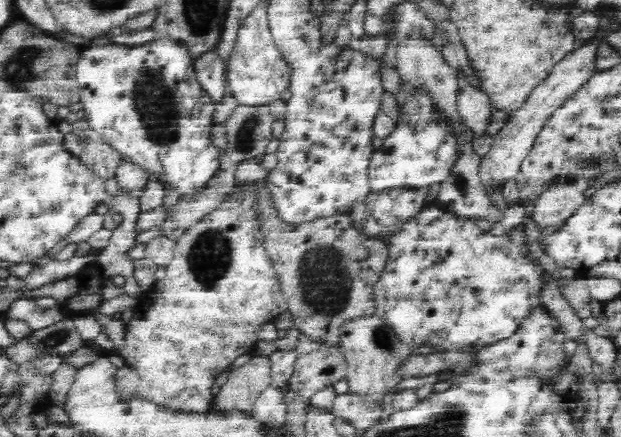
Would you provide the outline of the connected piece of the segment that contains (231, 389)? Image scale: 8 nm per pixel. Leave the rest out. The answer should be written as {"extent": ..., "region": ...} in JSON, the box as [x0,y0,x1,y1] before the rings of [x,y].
{"extent":[210,352,271,414],"region":[[[258,352],[245,365],[235,367],[210,401],[212,411],[241,410],[251,414],[257,396],[271,384],[270,361]]]}

